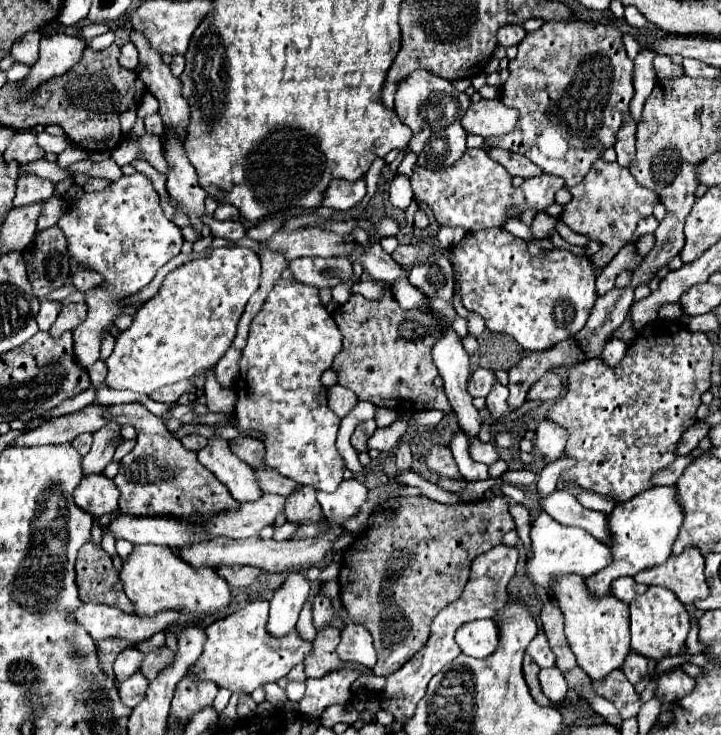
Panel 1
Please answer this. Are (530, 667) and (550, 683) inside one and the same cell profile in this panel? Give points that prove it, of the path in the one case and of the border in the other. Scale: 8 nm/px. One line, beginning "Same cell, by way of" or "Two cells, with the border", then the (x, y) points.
Two cells, with the border (540, 668), (538, 680), (541, 689), (543, 690), (543, 693), (549, 698), (551, 704)

